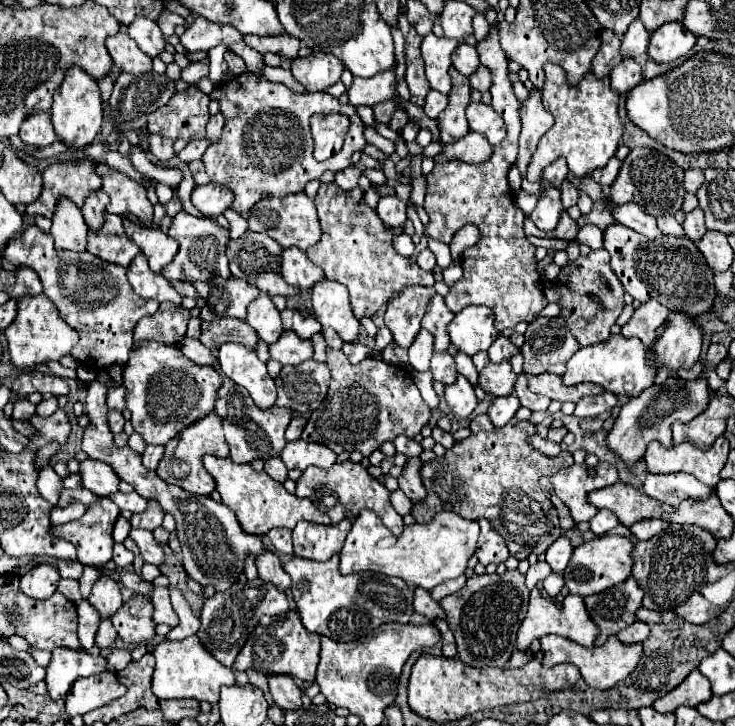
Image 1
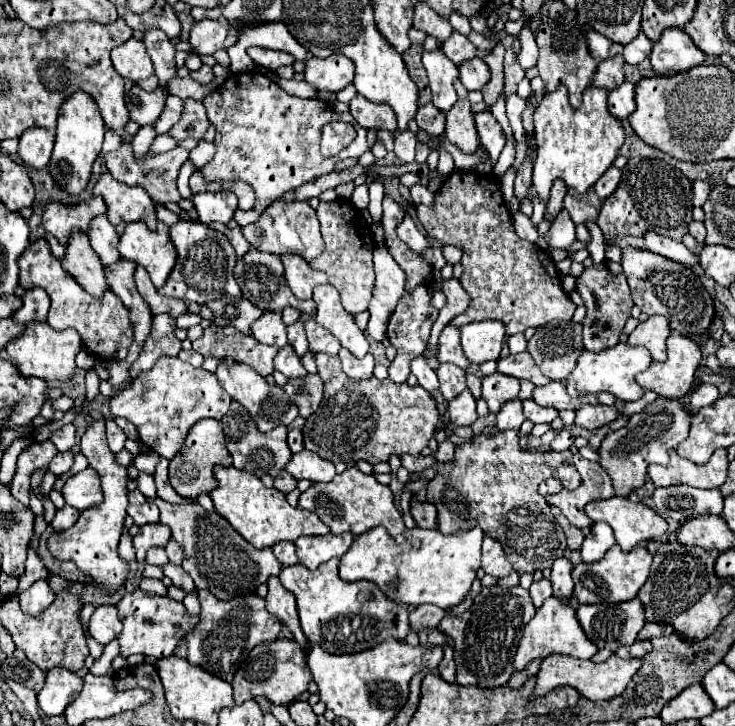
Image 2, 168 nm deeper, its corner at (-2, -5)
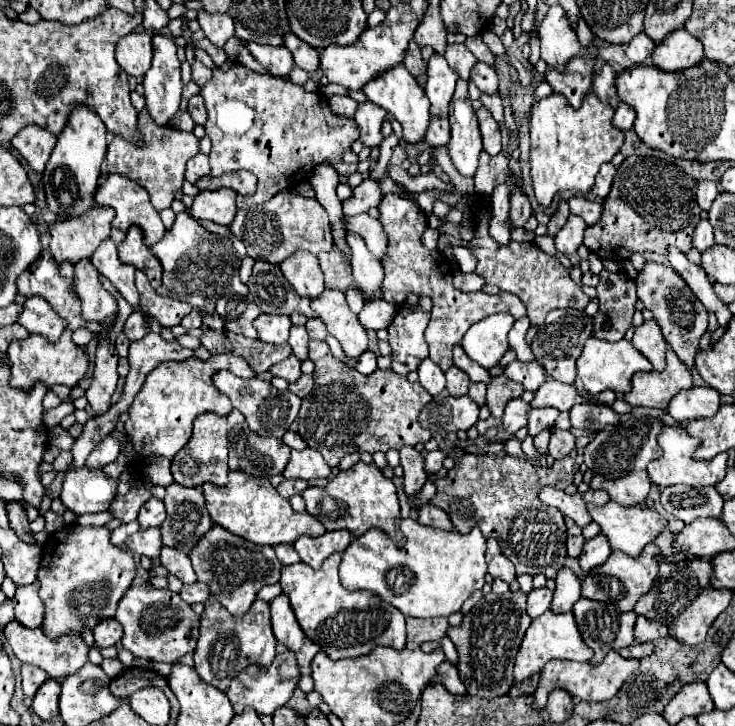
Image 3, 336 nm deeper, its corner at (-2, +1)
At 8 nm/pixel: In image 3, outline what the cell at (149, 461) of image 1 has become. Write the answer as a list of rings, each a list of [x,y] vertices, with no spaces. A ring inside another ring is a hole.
[[[170,484],[166,488],[164,504],[168,518],[160,528],[162,544],[178,548],[190,556],[198,540],[212,528],[204,496],[198,488]]]

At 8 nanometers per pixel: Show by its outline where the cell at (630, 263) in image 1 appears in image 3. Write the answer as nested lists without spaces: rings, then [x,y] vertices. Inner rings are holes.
[[[646,262],[644,270],[638,274],[636,286],[638,286],[638,298],[654,314],[668,346],[688,368],[692,368],[698,342],[708,328],[708,310],[704,308],[704,304],[690,292],[690,288],[686,288],[684,280],[670,266],[664,266],[664,264]]]

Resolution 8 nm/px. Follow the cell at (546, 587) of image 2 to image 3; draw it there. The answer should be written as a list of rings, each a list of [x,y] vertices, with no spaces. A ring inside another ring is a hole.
[[[540,588],[540,590],[532,590],[528,594],[528,604],[526,604],[526,612],[532,620],[536,620],[538,616],[542,616],[552,602],[552,592],[548,588]]]

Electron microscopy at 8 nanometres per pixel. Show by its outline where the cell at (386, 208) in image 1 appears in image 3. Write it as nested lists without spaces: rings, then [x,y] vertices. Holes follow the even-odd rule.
[[[386,194],[380,202],[380,222],[388,236],[388,252],[382,260],[384,266],[384,284],[382,298],[392,306],[402,306],[410,294],[428,296],[432,300],[431,317],[425,330],[425,340],[429,345],[429,358],[436,362],[444,372],[452,366],[452,348],[460,344],[466,330],[496,312],[508,312],[514,320],[526,316],[526,306],[514,294],[500,292],[498,296],[486,292],[460,292],[452,284],[452,266],[442,252],[430,252],[422,244],[422,232],[428,228],[426,214],[406,196]],[[448,262],[448,268],[446,268]]]

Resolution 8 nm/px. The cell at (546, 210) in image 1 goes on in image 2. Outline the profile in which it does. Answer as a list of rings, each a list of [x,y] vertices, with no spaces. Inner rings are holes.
[[[560,210],[560,214],[554,218],[550,230],[544,234],[544,240],[552,246],[552,248],[566,248],[574,242],[576,232],[574,232],[574,222],[570,218],[570,214],[566,214],[566,210]]]

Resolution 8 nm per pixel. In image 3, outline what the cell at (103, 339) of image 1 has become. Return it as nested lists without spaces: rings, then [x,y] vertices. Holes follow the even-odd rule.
[[[50,234],[42,236],[42,256],[38,264],[32,264],[22,276],[18,278],[18,292],[26,298],[42,296],[54,312],[68,322],[68,328],[75,331],[76,328],[88,328],[90,332],[98,334],[102,330],[100,324],[88,322],[84,324],[80,316],[80,300],[70,294],[70,282],[60,276],[58,266],[54,264],[54,256],[48,250]]]

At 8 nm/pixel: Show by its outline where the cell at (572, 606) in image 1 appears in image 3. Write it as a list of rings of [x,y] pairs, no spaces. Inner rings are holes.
[[[546,610],[538,620],[532,620],[524,642],[518,650],[516,664],[514,664],[514,680],[520,684],[528,680],[532,674],[538,674],[546,662],[550,660],[576,660],[576,662],[588,662],[592,658],[590,648],[586,648],[584,640],[578,636],[578,628],[574,624],[574,616],[568,614],[554,614]]]

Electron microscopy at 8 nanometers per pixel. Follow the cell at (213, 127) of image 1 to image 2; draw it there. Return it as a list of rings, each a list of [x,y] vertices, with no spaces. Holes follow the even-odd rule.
[[[198,142],[198,146],[190,152],[190,160],[196,166],[196,170],[200,170],[206,162],[210,162],[210,158],[216,154],[216,144],[214,142]]]

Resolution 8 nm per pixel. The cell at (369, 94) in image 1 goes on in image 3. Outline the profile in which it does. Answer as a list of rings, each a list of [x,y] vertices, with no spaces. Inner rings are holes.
[[[370,102],[360,104],[354,120],[360,128],[360,140],[364,142],[366,148],[378,148],[380,142],[384,140],[384,136],[380,132],[384,116],[386,116],[386,112],[382,108],[376,108],[376,104],[370,104]]]

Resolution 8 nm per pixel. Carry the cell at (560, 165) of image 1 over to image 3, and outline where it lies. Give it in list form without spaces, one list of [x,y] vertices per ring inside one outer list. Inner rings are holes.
[[[560,202],[560,206],[558,206],[558,212],[550,218],[550,222],[548,222],[548,236],[556,236],[558,234],[558,230],[566,224],[566,220],[568,220],[568,216],[570,216],[570,210],[568,210],[568,204],[566,202]]]

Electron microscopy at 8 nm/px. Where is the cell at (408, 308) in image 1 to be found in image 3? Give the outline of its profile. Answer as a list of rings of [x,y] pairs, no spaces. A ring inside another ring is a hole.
[[[410,296],[410,300],[406,300],[406,304],[396,312],[396,318],[388,326],[388,344],[392,348],[392,354],[390,354],[392,370],[398,374],[404,374],[404,376],[408,372],[414,372],[420,366],[420,362],[424,358],[428,358],[428,342],[424,340],[424,330],[428,326],[430,314],[416,310],[416,304],[418,304],[418,296]]]

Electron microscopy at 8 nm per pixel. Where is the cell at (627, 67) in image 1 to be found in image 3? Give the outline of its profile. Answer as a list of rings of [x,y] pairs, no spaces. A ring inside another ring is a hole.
[[[624,102],[618,104],[612,124],[614,124],[618,130],[626,132],[626,130],[630,130],[630,128],[634,126],[634,120],[636,120],[636,112],[634,112],[634,108],[630,108],[630,106],[624,104]]]

